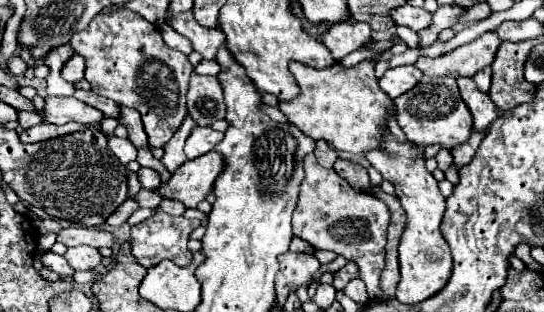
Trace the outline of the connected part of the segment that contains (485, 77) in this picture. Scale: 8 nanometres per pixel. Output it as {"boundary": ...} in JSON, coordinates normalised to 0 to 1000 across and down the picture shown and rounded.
{"boundary":[[[892,215],[881,234],[873,234],[869,253],[877,260],[877,272],[881,272],[884,292],[899,292],[899,272],[903,272],[903,215]]]}

